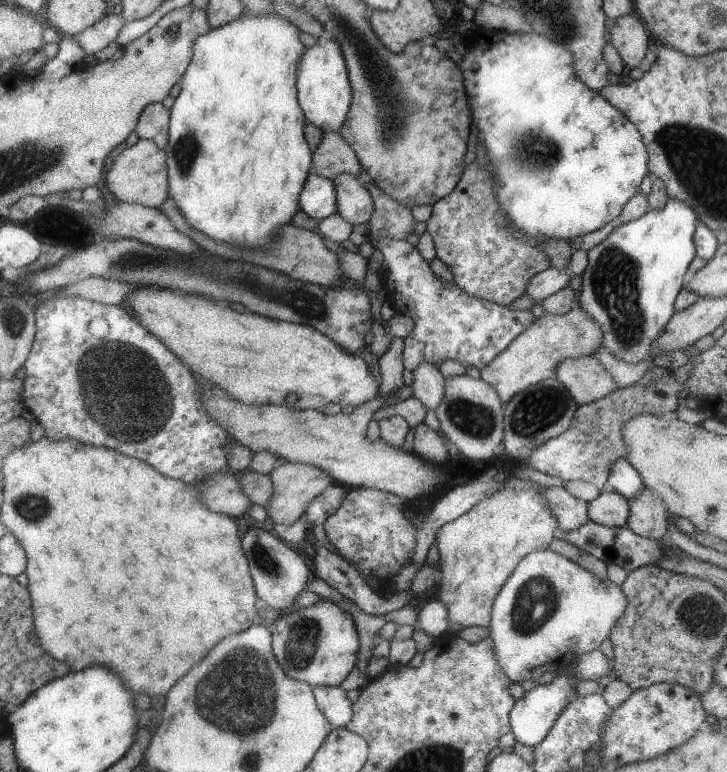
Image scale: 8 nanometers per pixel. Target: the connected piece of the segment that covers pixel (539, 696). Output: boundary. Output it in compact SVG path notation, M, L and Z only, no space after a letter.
M557 674L551 682L538 683L529 691L523 692L523 696L515 700L514 706L511 706L509 722L511 724L511 734L515 743L523 746L533 747L546 737L547 730L555 722L555 718L562 713L563 708L576 697L576 685L583 680L573 678L571 674L561 676Z

